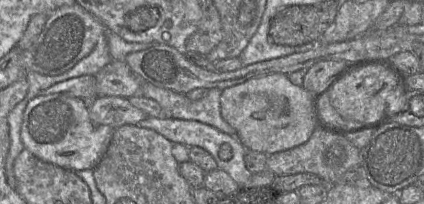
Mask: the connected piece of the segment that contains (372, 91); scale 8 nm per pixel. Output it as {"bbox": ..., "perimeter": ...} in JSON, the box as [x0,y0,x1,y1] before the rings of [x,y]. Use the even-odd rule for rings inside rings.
{"bbox":[328,65,396,124],"perimeter":[[[382,65],[362,67],[342,79],[328,95],[336,112],[347,120],[372,124],[381,116],[385,100],[393,93],[396,85],[395,75]]]}

